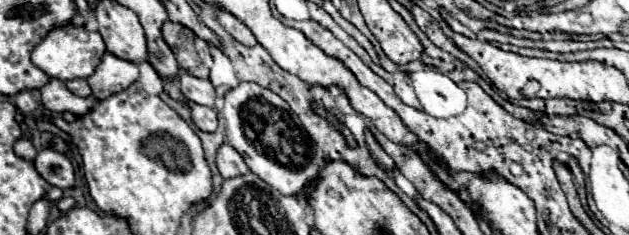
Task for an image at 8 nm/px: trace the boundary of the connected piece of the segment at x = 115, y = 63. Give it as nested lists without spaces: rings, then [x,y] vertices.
[[[105,53],[95,73],[87,79],[89,87],[93,89],[93,95],[103,101],[105,97],[111,97],[113,93],[119,93],[127,89],[131,83],[139,79],[137,63],[125,61],[115,57],[113,53]]]

